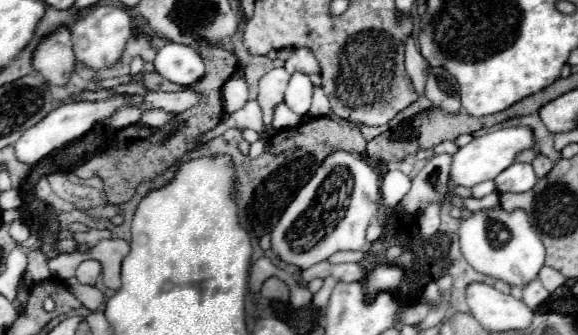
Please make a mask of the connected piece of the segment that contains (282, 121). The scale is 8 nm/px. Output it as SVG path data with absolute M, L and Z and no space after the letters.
M279 104L277 108L275 108L275 116L273 116L273 126L275 126L275 130L279 132L279 130L283 130L283 128L293 128L293 126L297 126L301 122L301 118L299 116L295 116L295 112L291 112L285 104Z

